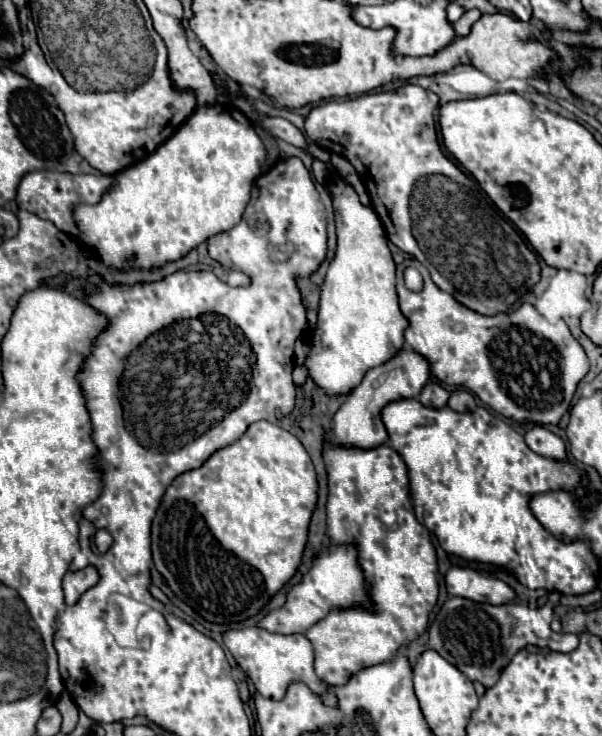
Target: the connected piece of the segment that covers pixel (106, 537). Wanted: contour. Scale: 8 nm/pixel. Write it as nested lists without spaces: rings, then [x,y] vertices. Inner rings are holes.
[[[98,530],[94,536],[94,542],[96,542],[96,548],[100,550],[100,554],[106,554],[112,544],[112,536],[106,530]]]

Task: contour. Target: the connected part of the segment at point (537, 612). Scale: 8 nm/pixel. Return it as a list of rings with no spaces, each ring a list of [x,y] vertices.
[[[452,596],[444,602],[428,630],[430,648],[436,650],[442,658],[446,658],[452,666],[456,666],[472,682],[478,680],[480,684],[484,684],[484,688],[492,688],[502,668],[506,668],[512,656],[528,644],[538,644],[542,648],[548,646],[554,652],[572,652],[578,646],[576,634],[552,632],[551,617],[554,617],[554,610],[547,604],[536,609],[522,604],[494,606]]]

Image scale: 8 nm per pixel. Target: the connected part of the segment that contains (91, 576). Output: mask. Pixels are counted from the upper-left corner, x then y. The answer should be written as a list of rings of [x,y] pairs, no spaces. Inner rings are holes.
[[[86,566],[82,570],[76,570],[76,572],[68,572],[64,576],[64,582],[62,582],[62,588],[64,588],[64,594],[66,594],[66,604],[68,606],[74,606],[76,600],[88,590],[92,588],[94,584],[98,584],[100,580],[100,574],[94,566]]]

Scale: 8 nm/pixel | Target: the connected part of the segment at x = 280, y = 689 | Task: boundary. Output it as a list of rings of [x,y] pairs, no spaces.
[[[244,628],[244,630],[226,632],[224,644],[232,652],[234,660],[244,670],[244,674],[252,680],[254,688],[264,698],[282,700],[292,682],[302,682],[314,694],[318,694],[326,706],[338,708],[336,694],[328,690],[314,672],[314,648],[312,648],[312,642],[304,634],[276,634],[264,628]]]

